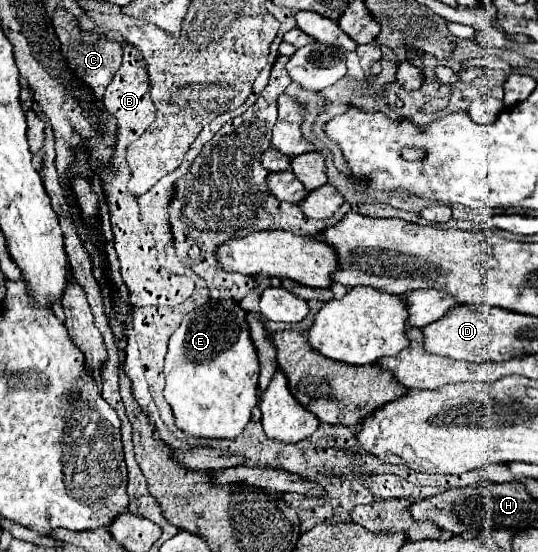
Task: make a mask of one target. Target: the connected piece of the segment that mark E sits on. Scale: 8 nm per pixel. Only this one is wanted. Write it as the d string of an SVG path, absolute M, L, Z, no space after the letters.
M232 300L208 302L198 308L194 316L186 316L178 330L170 336L166 364L164 398L172 408L176 428L188 436L232 440L250 422L250 412L258 404L258 358L248 334L246 312Z

